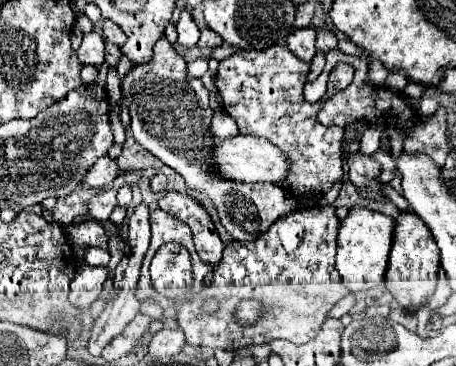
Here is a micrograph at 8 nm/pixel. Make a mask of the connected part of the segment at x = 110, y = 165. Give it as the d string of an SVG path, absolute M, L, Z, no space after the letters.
M105 156L105 158L99 158L99 160L87 170L87 174L85 174L85 178L83 178L81 184L89 186L89 188L103 188L103 186L111 184L111 182L117 178L117 174L119 174L117 162L111 160L109 156Z

